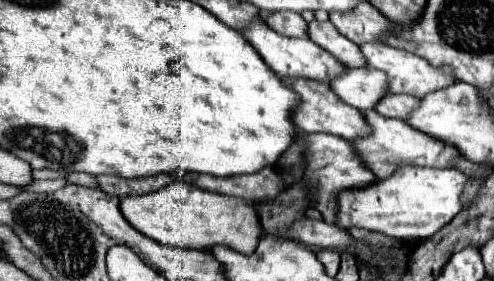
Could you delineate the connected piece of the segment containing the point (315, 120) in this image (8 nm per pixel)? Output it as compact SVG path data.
M281 78L293 92L299 94L299 104L291 116L293 124L301 130L301 132L325 132L325 134L333 134L345 140L355 140L361 136L369 134L369 126L363 118L361 112L357 112L353 106L341 102L333 90L329 88L327 82L317 82L317 80L307 80L307 78Z

